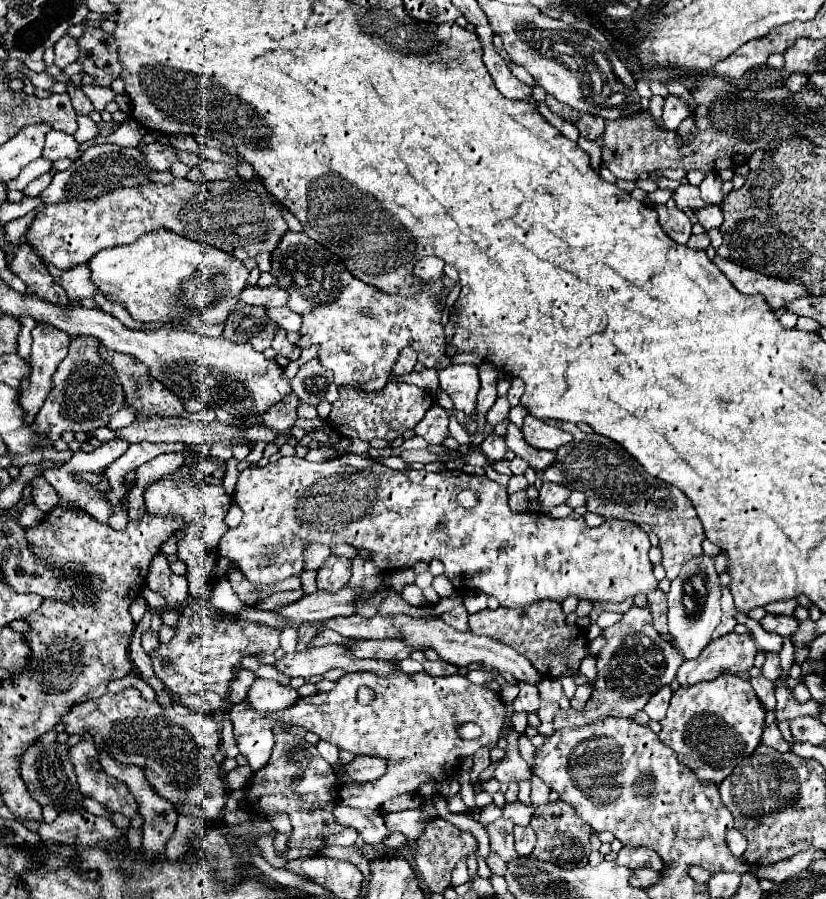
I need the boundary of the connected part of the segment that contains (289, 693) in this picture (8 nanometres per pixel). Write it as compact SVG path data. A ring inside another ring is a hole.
M256 679L246 699L258 711L280 711L294 705L298 693L290 685L278 685L276 681L270 679Z

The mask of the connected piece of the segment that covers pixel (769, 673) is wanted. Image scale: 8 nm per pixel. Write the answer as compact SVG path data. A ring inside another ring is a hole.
M766 653L766 663L762 667L762 675L770 681L776 681L782 675L782 667L780 667L780 659L776 653Z

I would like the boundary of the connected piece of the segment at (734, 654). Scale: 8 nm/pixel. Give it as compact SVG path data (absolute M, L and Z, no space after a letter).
M728 633L710 641L710 645L694 661L684 661L678 669L680 687L702 681L714 681L720 675L740 675L754 667L758 647L750 635Z

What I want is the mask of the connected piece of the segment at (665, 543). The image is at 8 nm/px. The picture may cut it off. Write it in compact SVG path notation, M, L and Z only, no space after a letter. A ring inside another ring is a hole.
M564 423L566 431L574 435L570 445L562 445L556 451L556 461L550 469L542 471L544 481L552 481L558 485L568 485L568 489L584 491L586 509L610 519L622 519L632 523L646 523L660 539L662 549L662 565L666 569L666 577L672 581L678 577L680 567L696 555L702 555L700 543L706 539L704 527L696 515L692 501L676 487L648 475L642 465L618 443L598 433L582 433L576 425Z

